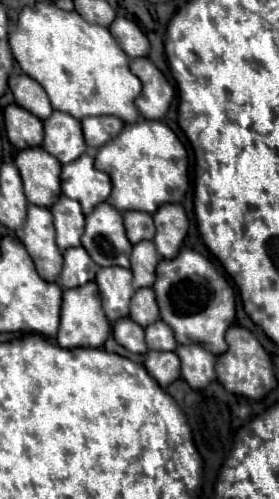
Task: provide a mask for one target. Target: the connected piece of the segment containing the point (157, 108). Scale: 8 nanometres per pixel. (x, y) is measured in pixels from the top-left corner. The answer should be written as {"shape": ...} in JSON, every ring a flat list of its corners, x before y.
{"shape":[[148,57,130,61,130,71,142,81,142,93,136,97,138,111,146,119,162,119,174,97,174,87]]}

